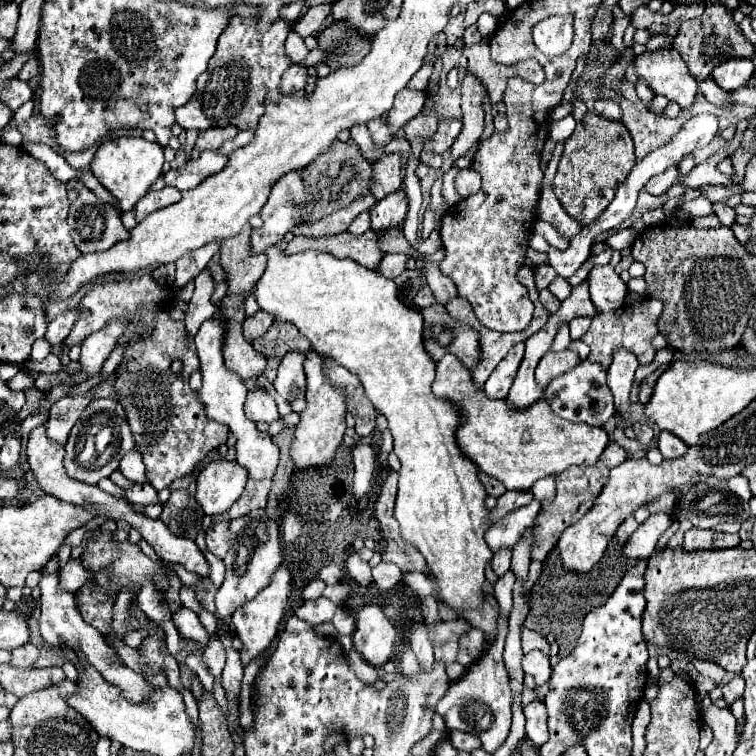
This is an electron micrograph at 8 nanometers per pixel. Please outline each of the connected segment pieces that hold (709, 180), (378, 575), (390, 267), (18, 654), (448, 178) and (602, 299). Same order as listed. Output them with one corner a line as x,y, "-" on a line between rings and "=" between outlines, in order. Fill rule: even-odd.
737,132
737,134
733,136
733,140
729,142
727,148
715,152
715,154
709,156
705,162
697,164
697,166
691,170
691,174
683,178
683,184
689,186
689,188
699,188
699,186
705,186
705,184
723,184
723,186
731,186
733,180
731,180
729,176
721,174
721,172
717,170
717,164
737,150
741,144
742,137
742,132
=
381,562
379,566
373,568
373,584
379,586
381,590
393,588
395,584
399,584
403,578
403,572
391,564
391,562
=
385,254
375,270
387,278
397,278
405,270
407,260
409,256
403,256
403,254
=
23,644
23,646
15,648
11,654
13,654
11,666
17,666
17,668
35,668
39,650
33,644
=
451,168
445,172
445,178
443,178
443,198
445,202
449,204
457,204
459,202
459,194
455,190
455,176
459,174
459,168
=
615,250
607,266
595,266
589,274
589,292
591,302
595,304
597,312
613,312
623,306
627,296
627,284
615,272
615,266
621,260
619,251

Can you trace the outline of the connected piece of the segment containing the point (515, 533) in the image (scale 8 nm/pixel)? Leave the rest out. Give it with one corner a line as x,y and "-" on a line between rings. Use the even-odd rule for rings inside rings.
533,500
531,504
521,506
521,508
513,510
511,514
503,516
501,520
497,520
497,522
487,530
487,534
485,534
485,542
489,544
489,548
491,548
493,552
497,552
497,550
503,548
503,546
513,548
515,542
521,538
523,530
527,530
527,528
533,524
533,520
535,520
535,516
539,514
539,510
541,510
539,500

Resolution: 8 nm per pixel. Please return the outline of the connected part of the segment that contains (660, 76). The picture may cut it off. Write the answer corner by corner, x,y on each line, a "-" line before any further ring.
675,46
635,56
635,72
655,94
663,94
667,100
677,102
683,110
693,104
697,80
691,76

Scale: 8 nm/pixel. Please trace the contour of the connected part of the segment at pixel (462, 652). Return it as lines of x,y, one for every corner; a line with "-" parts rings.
471,628
461,640
459,640
459,656
457,662
463,666
471,666
473,662
479,660
485,648
485,638
479,628

